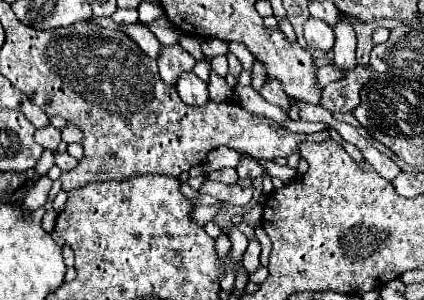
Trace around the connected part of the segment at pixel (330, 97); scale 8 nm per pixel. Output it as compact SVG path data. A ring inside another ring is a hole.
M357 66L339 82L327 84L323 88L321 106L331 112L351 112L359 106L359 92L369 82L373 70L369 66Z

